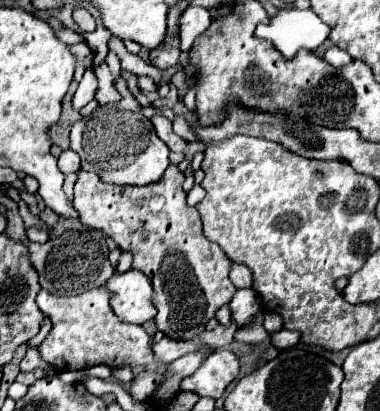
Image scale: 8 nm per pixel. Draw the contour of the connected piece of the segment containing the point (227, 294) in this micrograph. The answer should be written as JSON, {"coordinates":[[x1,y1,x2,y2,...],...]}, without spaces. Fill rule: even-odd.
{"coordinates":[[169,165,165,175,149,183,145,187,139,185,111,185,101,181,95,173,79,171,79,179,75,183,75,197,73,207,79,211,79,221,87,225,89,229,99,229,107,237,111,237,121,249,133,253,133,269,143,271,153,281,153,303,157,307,157,329,165,333,165,337,173,341,189,341,205,331,205,325,211,317,215,317,215,311,229,303,235,285,229,281,229,257,221,251,221,247,213,241,209,241,203,235,201,217,195,207,189,207,185,201,185,193,181,189,183,185,183,173,179,167]]}

